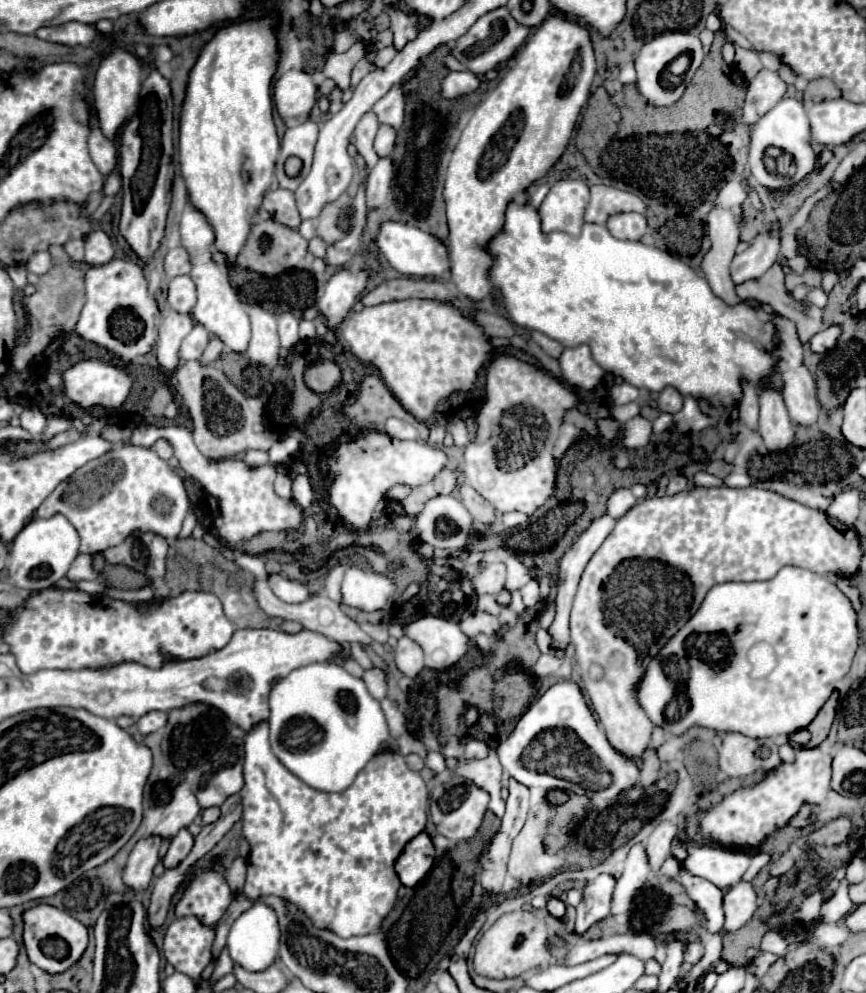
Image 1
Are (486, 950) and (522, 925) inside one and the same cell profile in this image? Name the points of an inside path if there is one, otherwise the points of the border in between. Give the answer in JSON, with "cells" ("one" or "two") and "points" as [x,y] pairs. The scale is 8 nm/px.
{"cells":"one","points":[[506,941]]}

